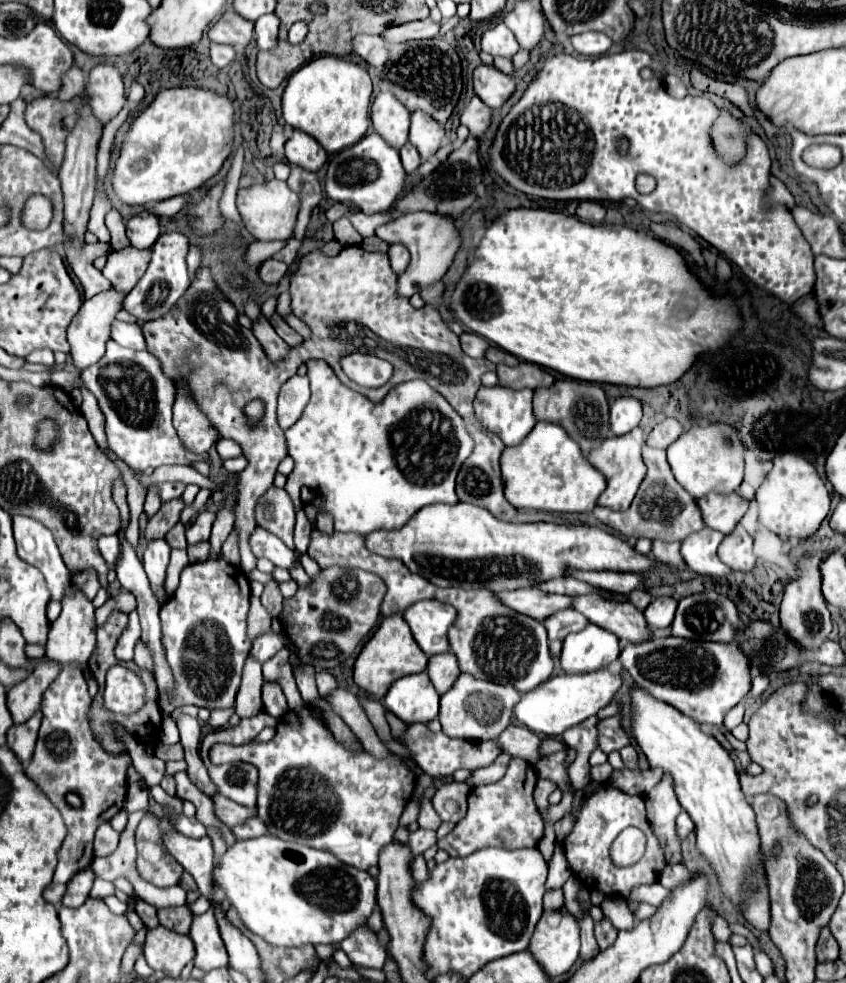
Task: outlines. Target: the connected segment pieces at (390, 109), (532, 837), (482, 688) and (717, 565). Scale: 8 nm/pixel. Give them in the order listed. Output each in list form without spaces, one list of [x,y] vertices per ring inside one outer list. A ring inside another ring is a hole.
[[[391,92],[377,94],[371,106],[371,122],[375,132],[385,138],[387,144],[399,150],[407,142],[409,120],[411,112]]]
[[[511,758],[507,774],[489,786],[477,786],[469,792],[467,816],[453,828],[451,834],[437,842],[449,856],[469,856],[479,848],[533,848],[543,836],[543,818],[533,802],[537,782],[535,768],[523,758]]]
[[[461,674],[453,688],[441,696],[441,710],[439,710],[439,722],[443,726],[443,732],[449,738],[463,738],[463,740],[493,740],[497,738],[511,720],[513,706],[519,702],[519,692],[513,686],[493,684],[485,680],[477,680],[469,674]]]
[[[705,526],[701,532],[691,534],[681,542],[681,556],[693,572],[713,578],[723,578],[733,572],[717,556],[717,548],[723,542],[723,538],[725,534]]]

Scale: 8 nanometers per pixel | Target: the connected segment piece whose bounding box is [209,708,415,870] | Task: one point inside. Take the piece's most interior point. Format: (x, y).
(312, 791)

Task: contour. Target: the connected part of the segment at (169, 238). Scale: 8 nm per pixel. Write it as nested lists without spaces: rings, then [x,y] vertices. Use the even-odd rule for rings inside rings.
[[[179,232],[161,234],[153,246],[153,254],[151,254],[147,272],[137,282],[137,286],[129,292],[129,296],[123,302],[123,308],[141,322],[151,322],[151,320],[163,318],[179,302],[181,294],[185,294],[187,286],[191,284],[191,280],[187,276],[187,264],[185,264],[187,252],[189,252],[187,236],[183,236]]]

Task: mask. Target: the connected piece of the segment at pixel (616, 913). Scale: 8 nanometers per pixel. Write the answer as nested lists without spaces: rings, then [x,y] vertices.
[[[621,896],[605,898],[605,902],[601,904],[601,910],[617,930],[631,930],[635,926],[635,916]]]

